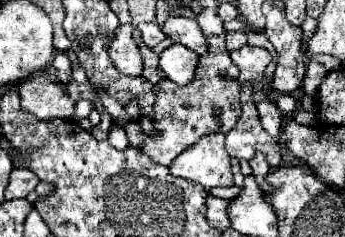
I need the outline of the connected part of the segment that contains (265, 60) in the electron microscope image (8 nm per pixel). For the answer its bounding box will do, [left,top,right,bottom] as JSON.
[230,44,272,88]

